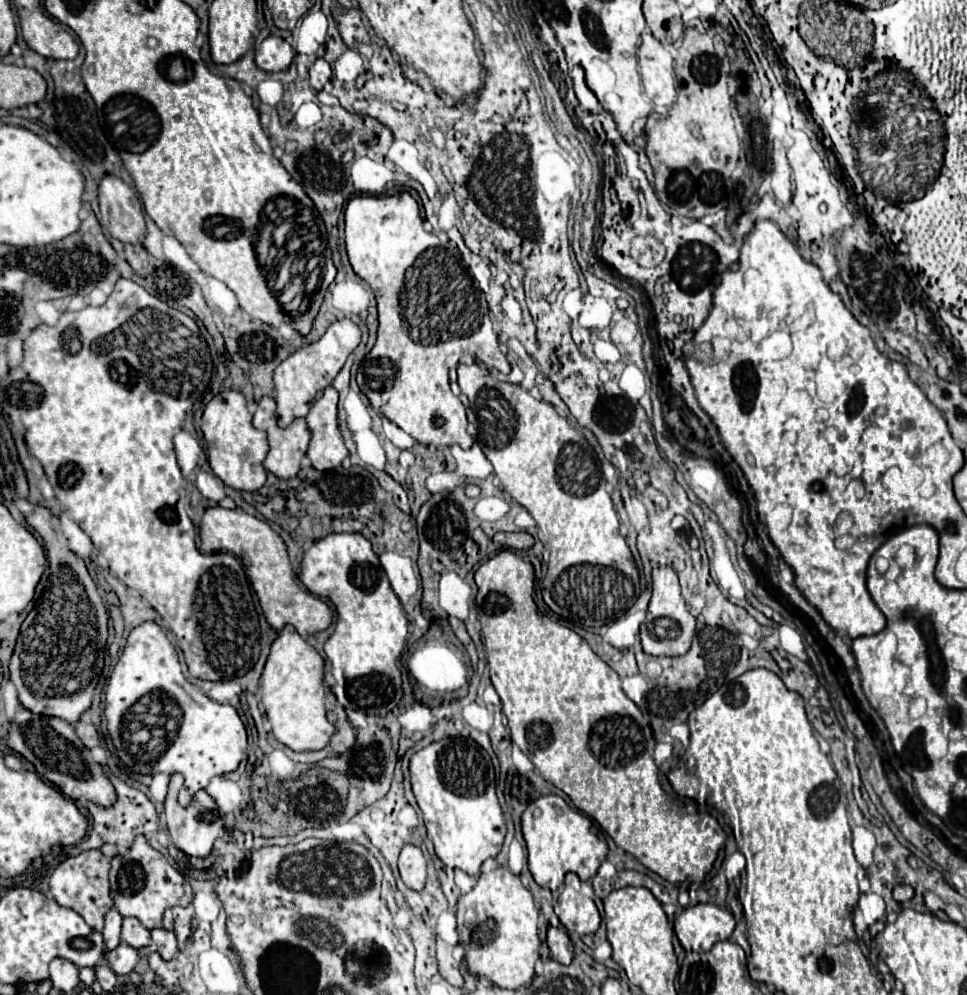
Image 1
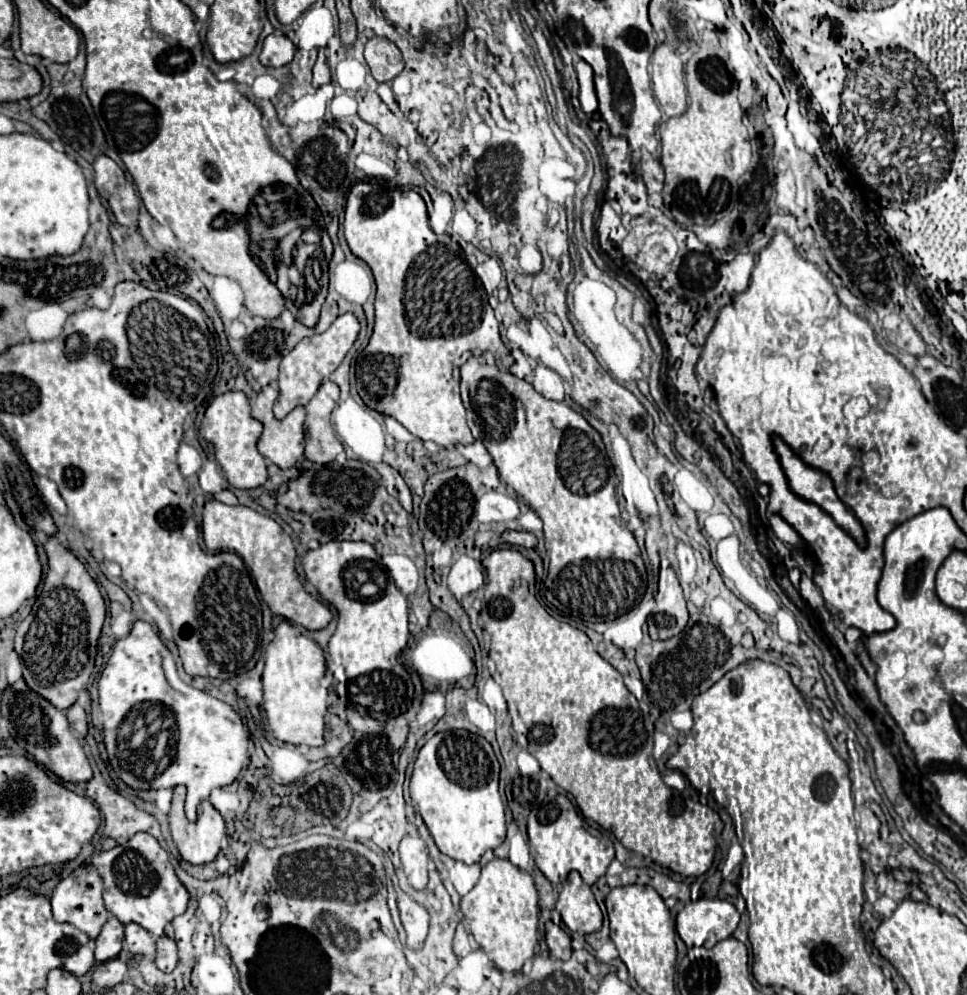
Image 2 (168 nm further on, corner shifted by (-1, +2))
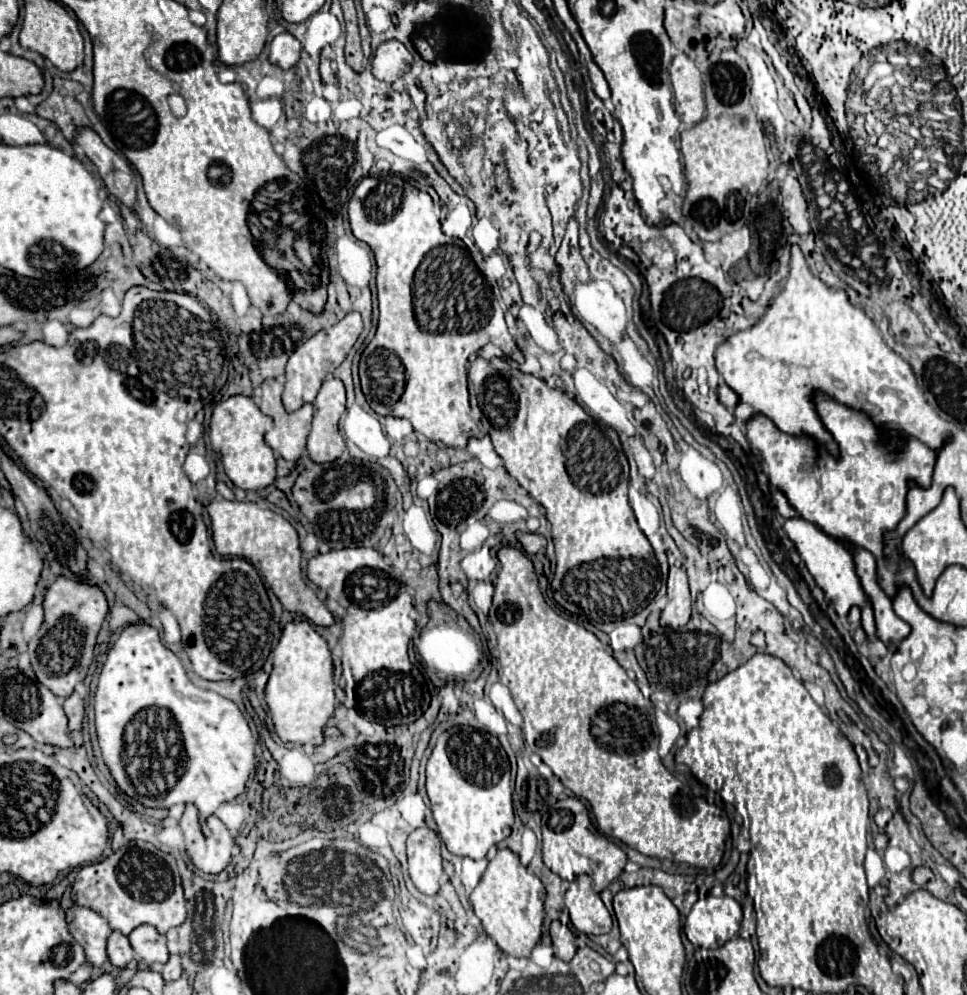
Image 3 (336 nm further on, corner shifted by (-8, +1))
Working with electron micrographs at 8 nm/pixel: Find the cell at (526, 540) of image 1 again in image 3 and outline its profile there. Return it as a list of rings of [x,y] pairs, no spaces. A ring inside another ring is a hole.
[[[518,532],[518,542],[524,546],[524,550],[528,554],[534,554],[534,552],[540,552],[542,548],[546,548],[546,538],[542,534],[524,534],[524,532]]]

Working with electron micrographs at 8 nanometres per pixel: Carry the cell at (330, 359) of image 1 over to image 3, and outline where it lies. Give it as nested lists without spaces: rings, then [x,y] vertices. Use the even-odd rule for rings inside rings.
[[[350,312],[336,326],[332,326],[328,330],[320,330],[308,342],[304,342],[300,348],[296,348],[292,352],[292,356],[288,358],[288,364],[286,364],[286,386],[284,386],[284,394],[282,394],[286,412],[294,412],[316,398],[324,378],[344,362],[350,348],[358,340],[360,332],[362,332],[362,316],[358,312]]]

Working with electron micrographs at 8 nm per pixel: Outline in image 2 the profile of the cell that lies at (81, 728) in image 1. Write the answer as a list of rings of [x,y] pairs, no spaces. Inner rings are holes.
[[[71,705],[67,711],[65,711],[65,715],[67,715],[67,719],[69,719],[69,725],[71,725],[71,729],[75,731],[75,733],[79,733],[81,737],[85,737],[87,735],[87,713],[83,711],[83,707],[81,705]]]

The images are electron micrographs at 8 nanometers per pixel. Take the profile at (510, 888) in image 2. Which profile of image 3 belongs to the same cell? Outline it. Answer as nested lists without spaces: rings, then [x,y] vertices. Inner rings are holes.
[[[508,848],[498,850],[496,858],[488,862],[480,884],[470,894],[474,914],[480,918],[484,932],[498,944],[502,952],[516,958],[530,958],[532,948],[540,942],[544,898],[546,890],[540,878],[528,872],[520,864],[520,858]]]

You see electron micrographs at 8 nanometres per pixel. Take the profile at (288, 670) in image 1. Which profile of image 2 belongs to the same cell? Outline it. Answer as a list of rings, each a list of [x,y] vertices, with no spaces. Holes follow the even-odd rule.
[[[281,621],[279,623],[279,627],[275,629],[275,639],[269,643],[269,647],[267,647],[267,657],[265,657],[265,666],[262,674],[262,682],[263,682],[263,710],[267,715],[267,721],[269,721],[269,727],[271,727],[271,731],[273,731],[273,735],[275,735],[275,739],[279,739],[279,741],[287,741],[287,743],[293,743],[293,745],[307,745],[307,747],[321,747],[323,743],[325,743],[325,739],[323,739],[323,735],[325,735],[325,721],[323,721],[323,717],[325,717],[325,711],[327,711],[327,689],[323,689],[321,687],[321,679],[323,679],[323,675],[325,675],[325,653],[323,653],[323,649],[313,641],[313,639],[309,639],[309,637],[305,637],[302,632],[305,632],[301,626],[293,625],[293,623],[289,623],[289,621]]]

